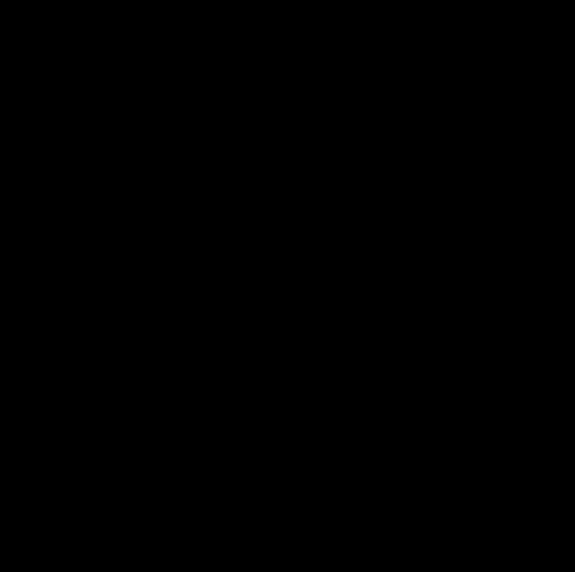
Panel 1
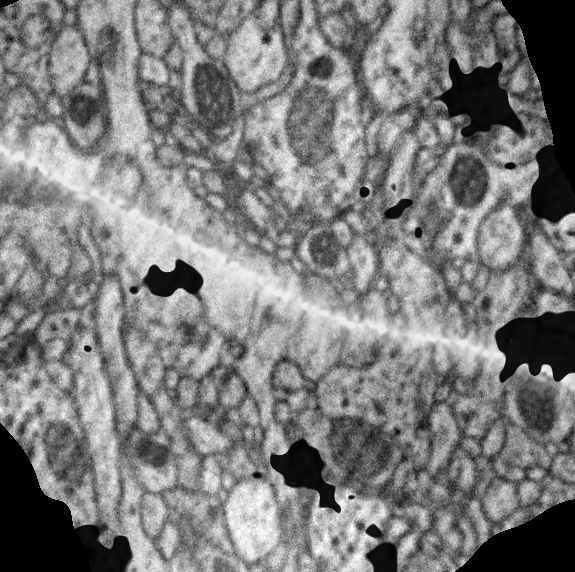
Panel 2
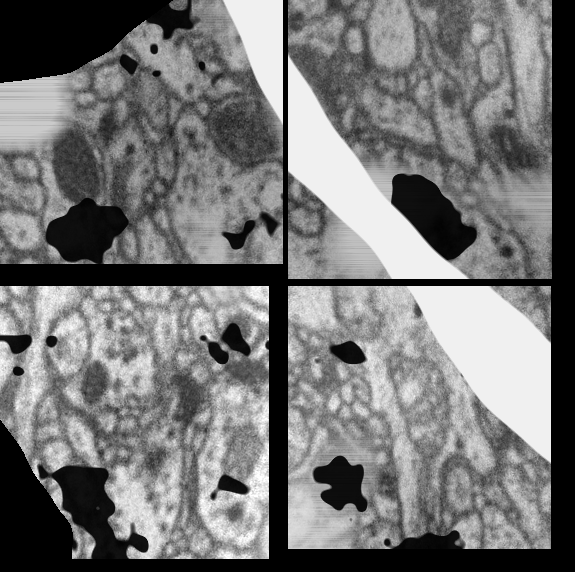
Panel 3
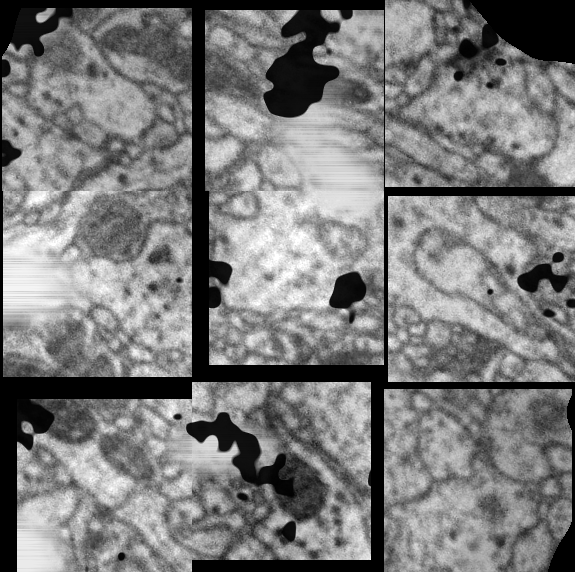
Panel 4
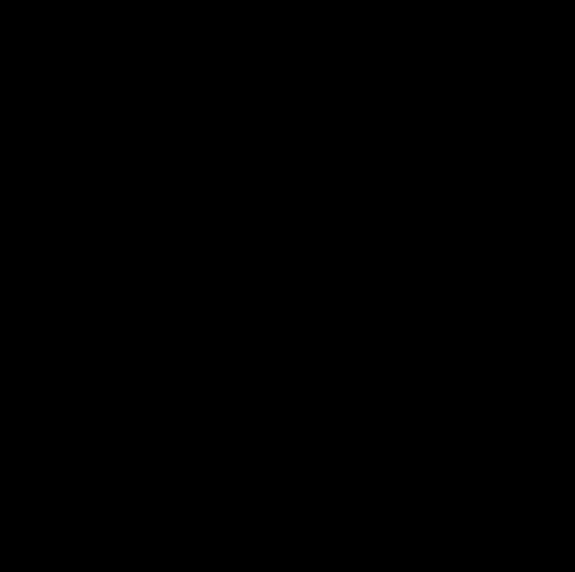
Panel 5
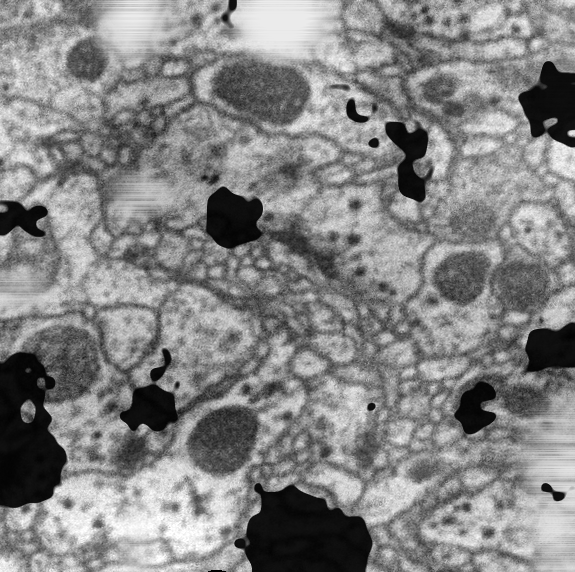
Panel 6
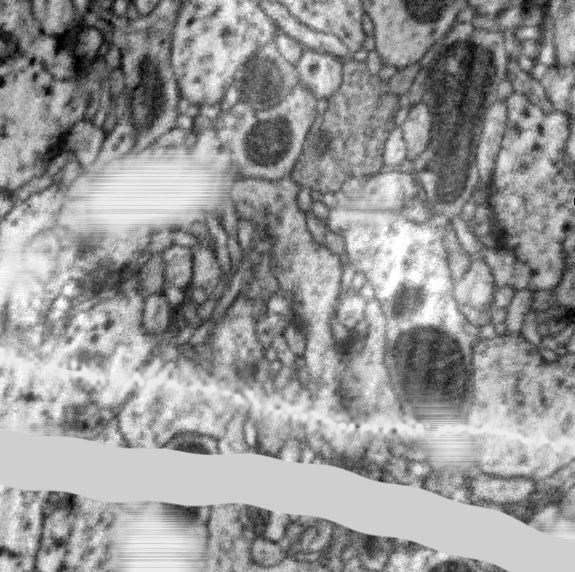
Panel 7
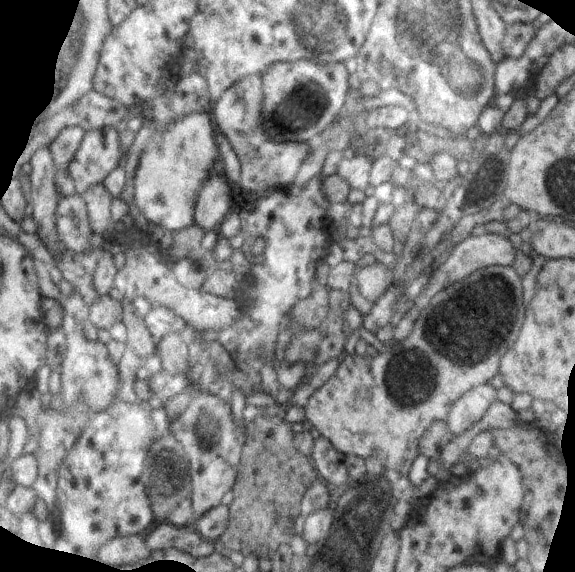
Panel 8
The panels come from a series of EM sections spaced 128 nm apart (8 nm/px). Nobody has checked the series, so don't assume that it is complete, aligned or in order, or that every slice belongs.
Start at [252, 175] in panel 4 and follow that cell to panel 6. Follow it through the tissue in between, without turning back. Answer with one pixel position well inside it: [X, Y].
[433, 154]

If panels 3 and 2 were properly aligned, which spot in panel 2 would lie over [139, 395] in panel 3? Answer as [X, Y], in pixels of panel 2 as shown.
[420, 177]

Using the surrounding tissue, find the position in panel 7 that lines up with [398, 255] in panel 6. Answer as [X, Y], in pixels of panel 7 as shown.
[280, 214]

